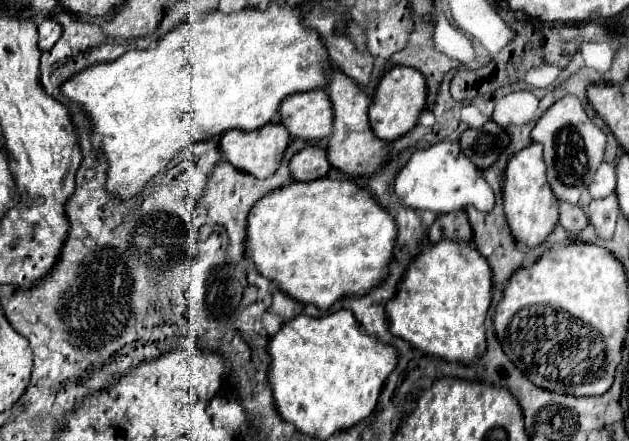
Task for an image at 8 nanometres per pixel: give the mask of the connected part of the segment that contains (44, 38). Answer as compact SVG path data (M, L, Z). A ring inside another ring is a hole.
M47 16L41 24L39 24L39 42L37 46L45 52L49 50L61 36L63 32L63 26L57 22L57 20L51 20L51 16Z

